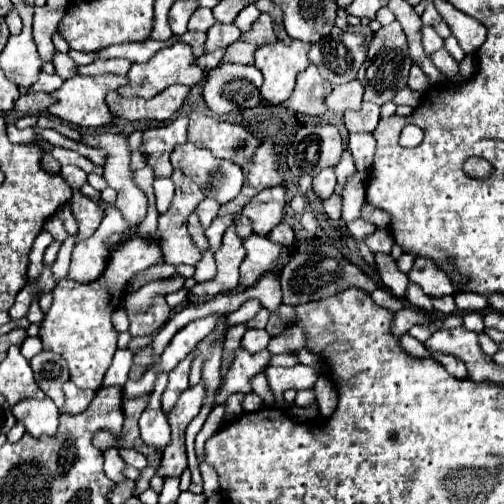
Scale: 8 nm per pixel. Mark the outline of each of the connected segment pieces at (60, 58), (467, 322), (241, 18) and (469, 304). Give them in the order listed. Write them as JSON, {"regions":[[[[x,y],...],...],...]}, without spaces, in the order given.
{"regions":[[[[56,50],[52,64],[54,64],[54,68],[56,68],[56,74],[62,76],[64,80],[76,74],[76,64],[74,64],[74,60],[72,60],[66,52],[58,52],[58,50]]],[[[466,314],[464,316],[464,328],[476,334],[484,332],[484,324],[482,324],[482,314]]],[[[252,4],[252,6],[246,6],[246,8],[236,16],[234,24],[236,24],[242,32],[246,32],[246,30],[250,30],[252,24],[256,22],[256,16],[260,16],[260,10],[258,10],[254,4]]],[[[456,292],[454,300],[460,312],[484,312],[486,308],[490,308],[488,298],[472,292]]]]}

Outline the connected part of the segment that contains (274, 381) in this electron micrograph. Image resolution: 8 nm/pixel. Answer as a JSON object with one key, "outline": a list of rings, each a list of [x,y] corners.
{"outline":[[[302,364],[292,366],[292,368],[274,368],[274,366],[270,366],[270,368],[266,368],[264,374],[266,374],[268,384],[270,384],[272,392],[274,392],[275,402],[278,402],[278,405],[275,406],[282,410],[289,410],[283,409],[283,394],[288,388],[294,388],[294,390],[312,390],[314,384],[316,384],[316,380],[318,380],[316,370],[312,370],[312,368],[308,368],[308,366],[302,366]]]}

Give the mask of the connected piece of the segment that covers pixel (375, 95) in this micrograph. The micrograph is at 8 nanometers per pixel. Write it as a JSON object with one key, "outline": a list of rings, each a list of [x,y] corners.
{"outline":[[[394,22],[390,26],[380,28],[374,34],[374,38],[370,40],[368,56],[366,56],[364,64],[358,70],[358,80],[364,86],[364,100],[374,102],[378,106],[392,100],[394,94],[408,84],[410,66],[412,66],[412,58],[408,54],[408,44],[406,44],[406,36],[404,36],[402,26],[398,22]]]}

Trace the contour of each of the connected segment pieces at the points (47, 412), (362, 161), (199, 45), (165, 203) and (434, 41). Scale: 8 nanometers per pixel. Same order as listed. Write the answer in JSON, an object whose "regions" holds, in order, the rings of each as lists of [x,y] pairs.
{"regions":[[[[50,398],[44,400],[24,400],[12,408],[12,414],[18,422],[24,424],[26,432],[32,438],[42,438],[42,436],[54,436],[58,428],[58,416],[60,410]]],[[[350,134],[350,144],[348,144],[354,164],[358,172],[368,172],[372,166],[372,156],[376,148],[376,140],[372,134]]],[[[186,32],[182,36],[178,36],[180,42],[186,42],[192,46],[194,56],[202,56],[204,54],[204,42],[206,42],[206,34],[204,32]]],[[[170,177],[156,178],[153,183],[156,197],[156,208],[159,214],[164,214],[170,208],[173,200],[175,186]]],[[[422,26],[422,46],[426,54],[432,54],[444,46],[444,40],[432,30],[432,26]]]]}

